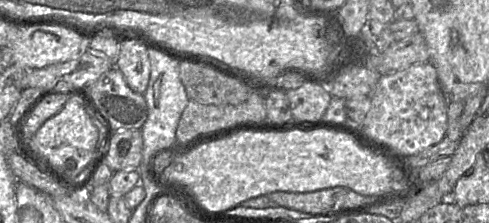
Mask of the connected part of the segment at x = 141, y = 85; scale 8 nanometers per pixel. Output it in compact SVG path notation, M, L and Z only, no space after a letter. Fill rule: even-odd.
M136 39L119 42L119 52L114 59L114 66L123 73L133 91L145 93L150 80L151 65L148 47L144 43Z

